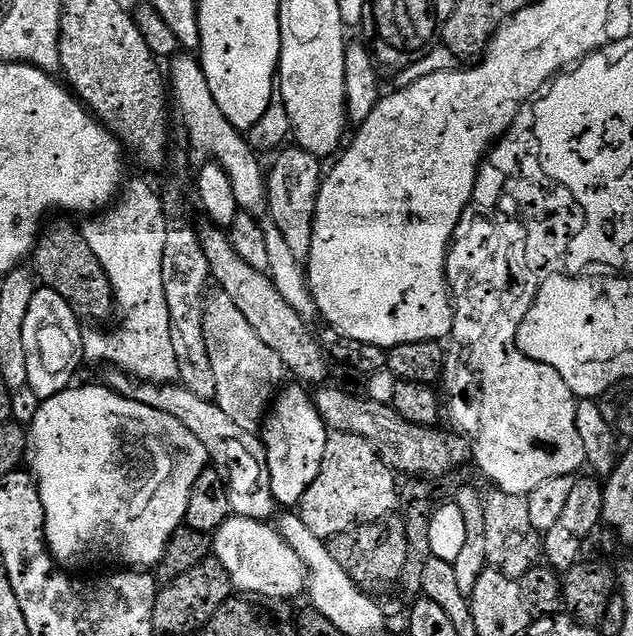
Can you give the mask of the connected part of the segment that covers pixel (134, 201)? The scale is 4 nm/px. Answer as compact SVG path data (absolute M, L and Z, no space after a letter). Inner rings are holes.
M131 181L127 182L119 203L113 204L103 215L92 219L97 221L90 222L82 229L85 239L90 243L90 251L98 255L98 263L102 263L110 279L118 317L120 313L124 320L124 329L116 329L113 333L99 333L96 330L99 328L89 328L84 334L83 360L87 364L89 361L92 365L108 365L104 367L111 367L141 383L166 385L178 378L178 359L174 359L174 343L170 339L170 311L166 307L166 291L162 287L162 247L166 247L164 202L161 194L157 190L155 193L146 182Z

